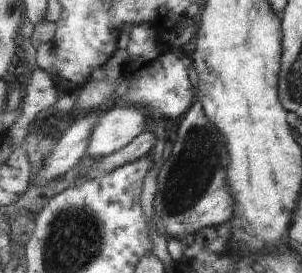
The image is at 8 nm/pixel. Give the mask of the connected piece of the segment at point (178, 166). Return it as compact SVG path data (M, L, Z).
M196 101L185 114L170 158L165 161L157 178L158 191L154 207L163 218L168 237L187 238L211 225L227 223L235 217L235 197L229 185L229 169L221 167L231 163L229 143L221 135L217 123L207 115L204 105Z

